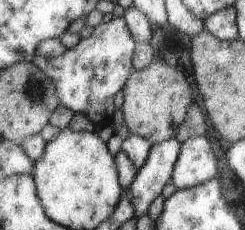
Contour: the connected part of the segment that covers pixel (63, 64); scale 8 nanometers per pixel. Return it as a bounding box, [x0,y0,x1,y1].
[32,17,135,124]

